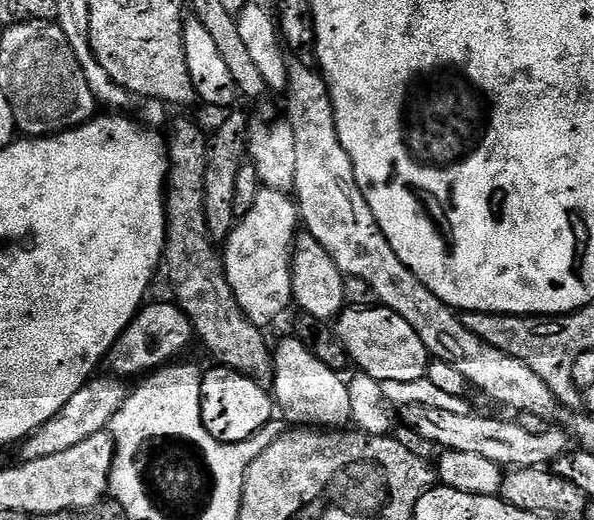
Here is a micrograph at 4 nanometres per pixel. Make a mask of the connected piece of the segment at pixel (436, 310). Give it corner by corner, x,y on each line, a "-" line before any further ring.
303,62
292,63
287,70
285,89
285,97
287,96
285,119
294,128
296,138
297,166
293,196
297,201
302,227
311,232
313,238
317,238
317,242
321,242
321,246
325,246
325,250
329,250
329,258
333,258
333,262
339,267
344,277
365,278
365,282
369,282
369,286
373,286
373,290
377,290
379,304
401,314
401,318
405,318
405,322
409,322
409,326
413,326
413,330
417,330
417,338
421,338
421,342
425,342
428,353
434,359
449,362
449,366
457,366
457,370
461,370
461,374
465,374
468,385
475,387
476,384
489,399
496,400
497,403
504,404
507,408
512,408
512,413
537,414
540,418
552,422
558,421
560,397
555,396
553,390
549,390
549,386
545,386
545,382
541,382
541,377
538,374
533,374
533,370
529,370
529,366
525,366
525,362
521,362
517,358
489,346
481,338
477,338
477,334
473,334
463,325
456,309
441,298
434,296
407,269
405,262
401,262
401,258
397,258
393,246
389,246
385,234
377,226
377,222
373,218
373,210
369,210
369,202
365,202
365,198
357,186
353,162
349,158
345,146
341,146
339,141
335,107
331,101
331,93
327,91
327,82
314,67
311,67
312,69
307,67
311,66

